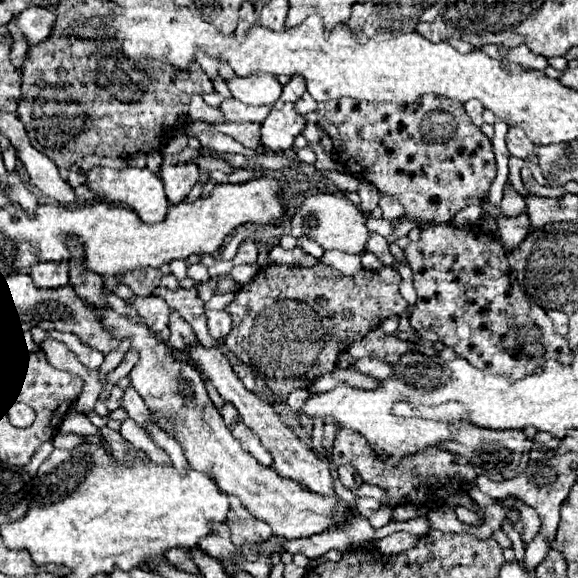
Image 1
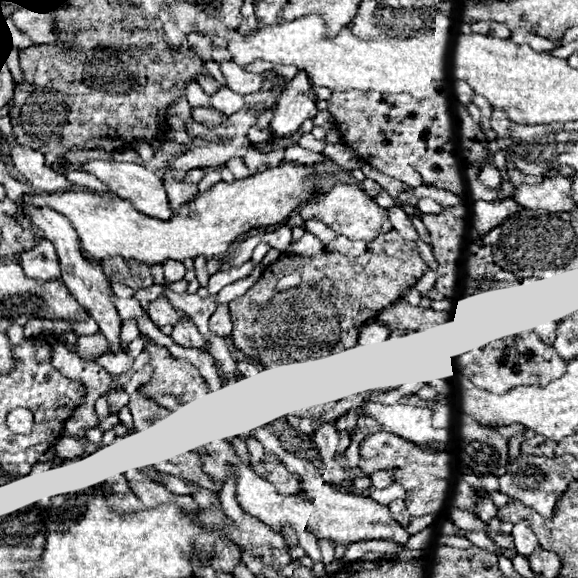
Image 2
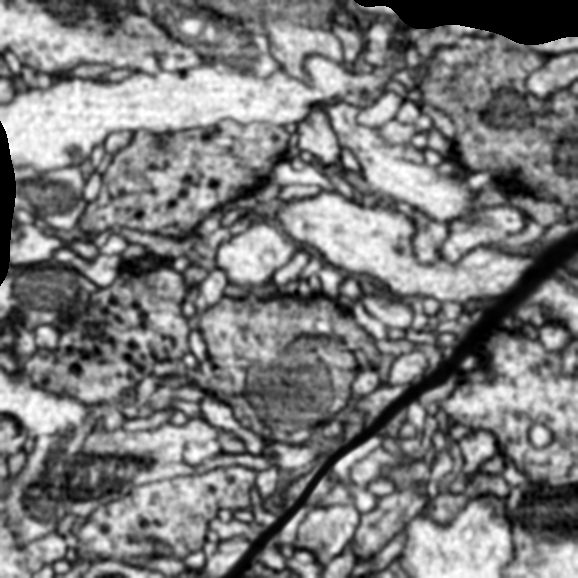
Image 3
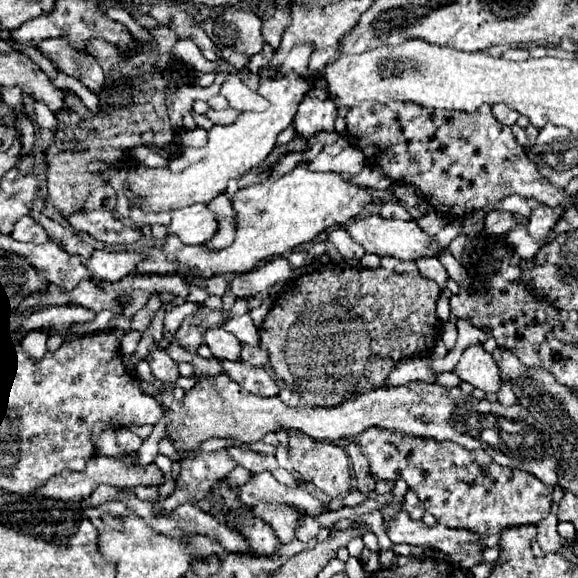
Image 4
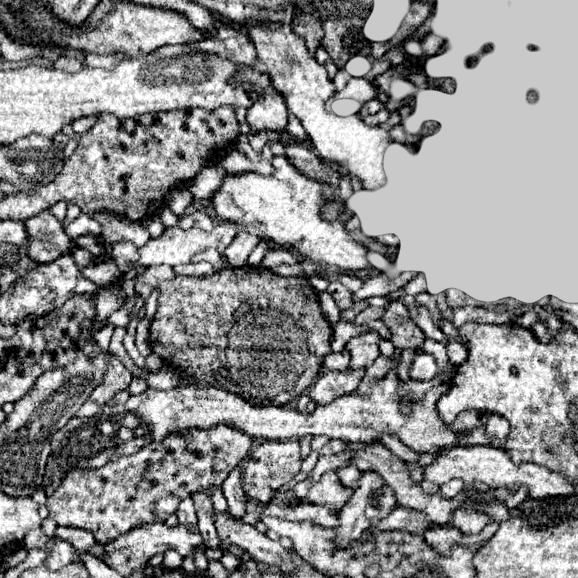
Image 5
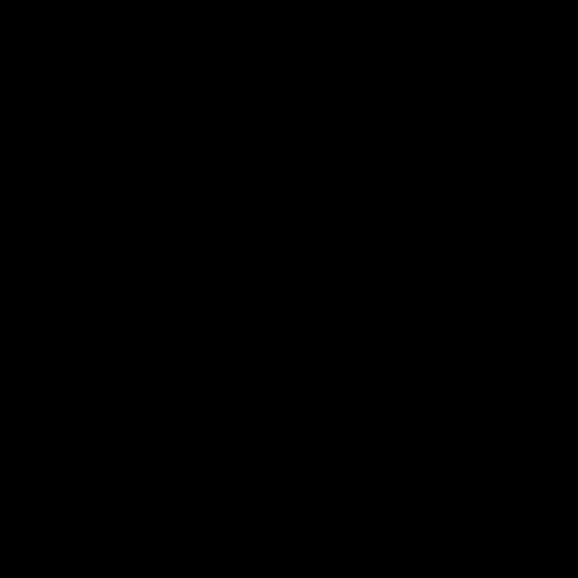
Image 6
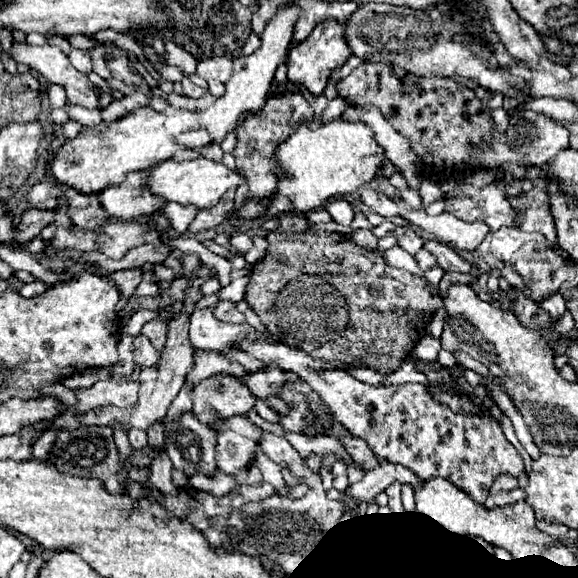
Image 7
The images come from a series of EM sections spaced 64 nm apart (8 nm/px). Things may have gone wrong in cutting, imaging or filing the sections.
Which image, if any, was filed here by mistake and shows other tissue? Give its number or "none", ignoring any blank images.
none

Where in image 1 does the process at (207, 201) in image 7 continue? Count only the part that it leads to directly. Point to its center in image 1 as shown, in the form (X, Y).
(140, 190)

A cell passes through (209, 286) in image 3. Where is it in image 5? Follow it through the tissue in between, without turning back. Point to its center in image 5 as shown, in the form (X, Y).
(152, 277)

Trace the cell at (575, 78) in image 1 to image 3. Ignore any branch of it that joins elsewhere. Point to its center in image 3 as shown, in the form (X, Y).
(1, 90)

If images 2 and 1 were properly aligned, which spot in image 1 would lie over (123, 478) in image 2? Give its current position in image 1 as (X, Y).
(113, 452)

